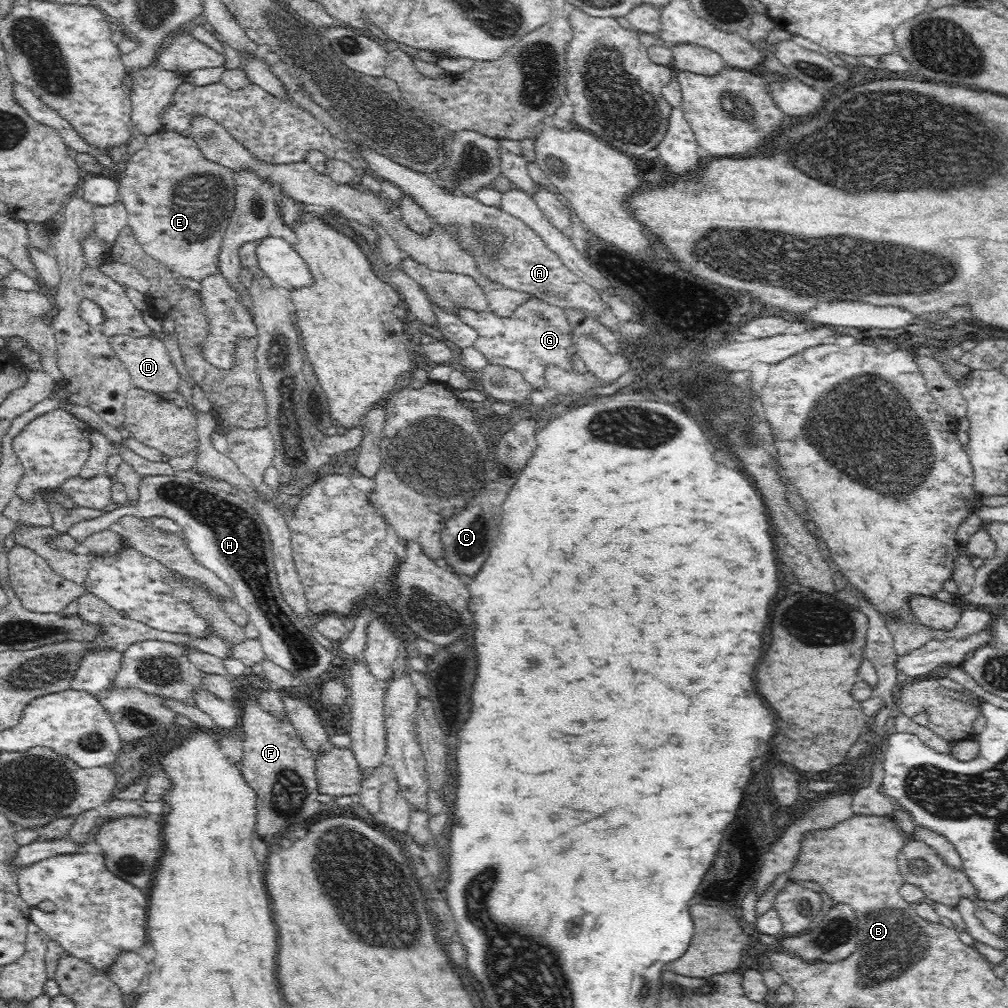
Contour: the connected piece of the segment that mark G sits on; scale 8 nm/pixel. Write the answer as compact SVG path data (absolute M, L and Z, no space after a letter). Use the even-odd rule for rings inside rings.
M531 296L528 301L512 310L512 314L497 315L489 309L460 309L457 316L477 331L478 339L473 347L484 354L490 364L503 364L521 372L529 387L541 390L544 388L541 384L541 367L544 362L552 362L562 367L573 366L571 356L577 350L570 337L573 329L566 320L564 311L560 306ZM538 314L543 314L543 317L537 316Z

